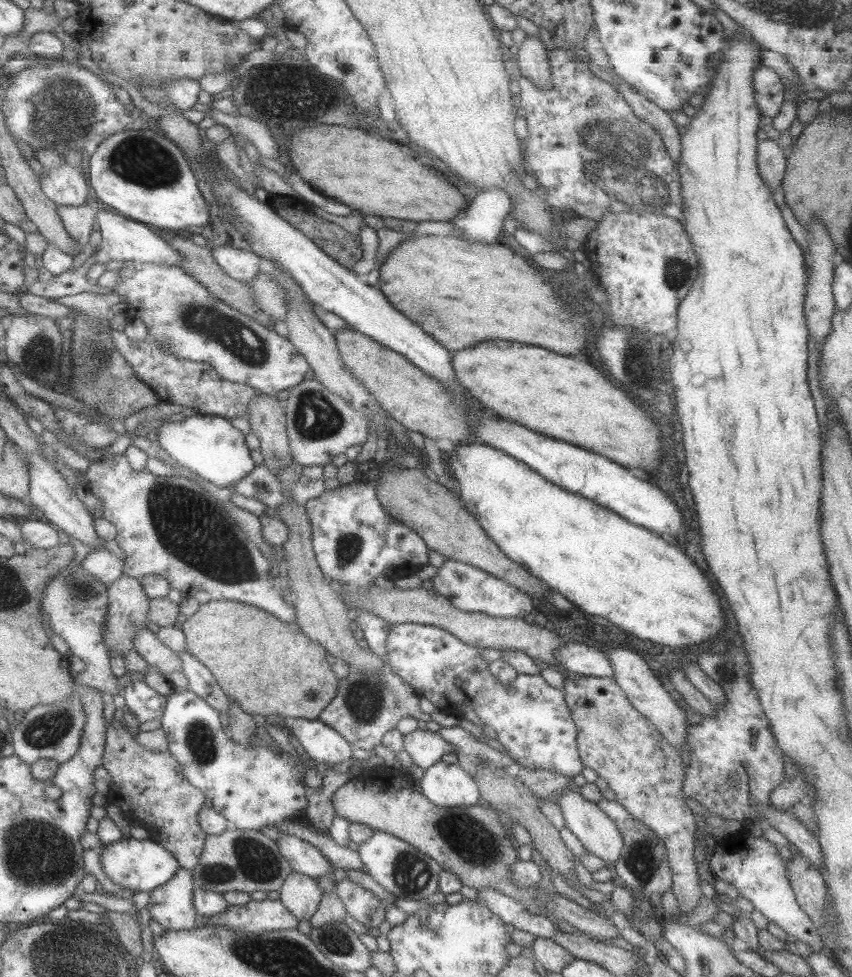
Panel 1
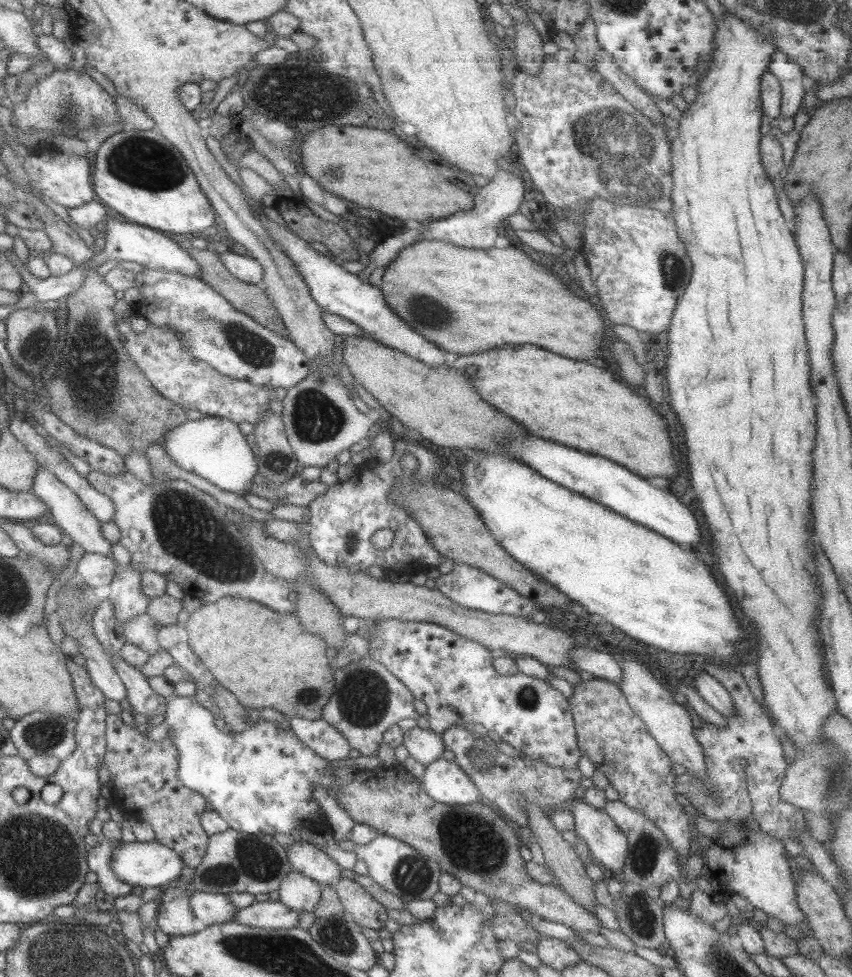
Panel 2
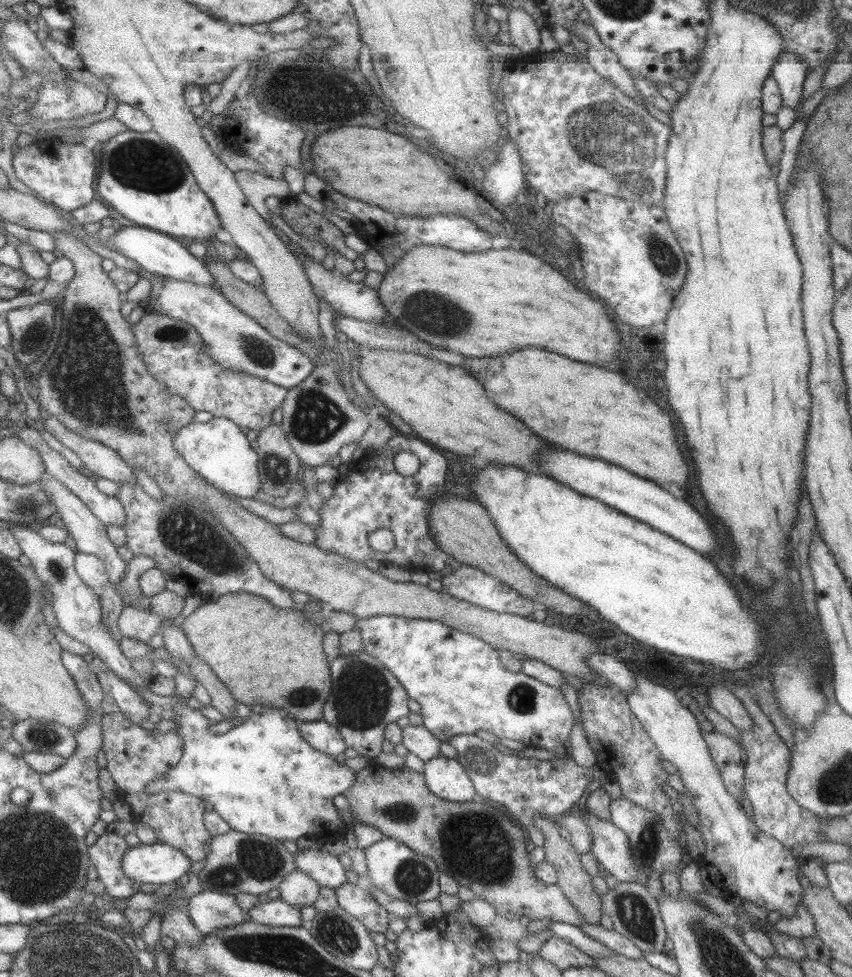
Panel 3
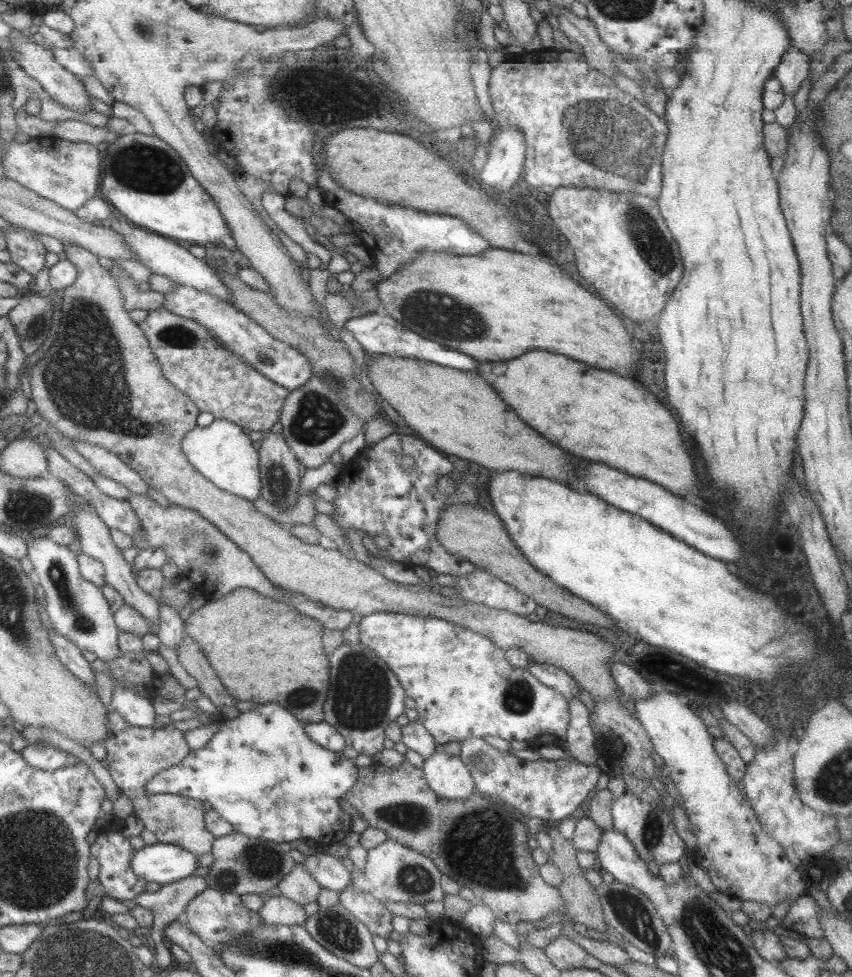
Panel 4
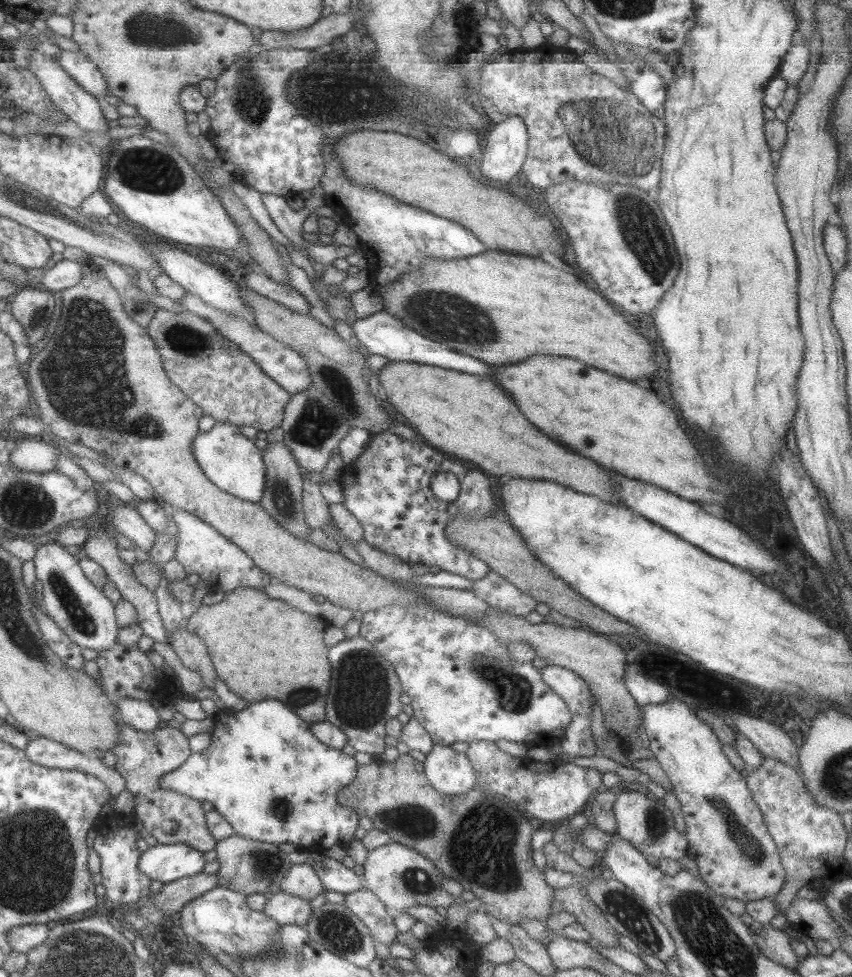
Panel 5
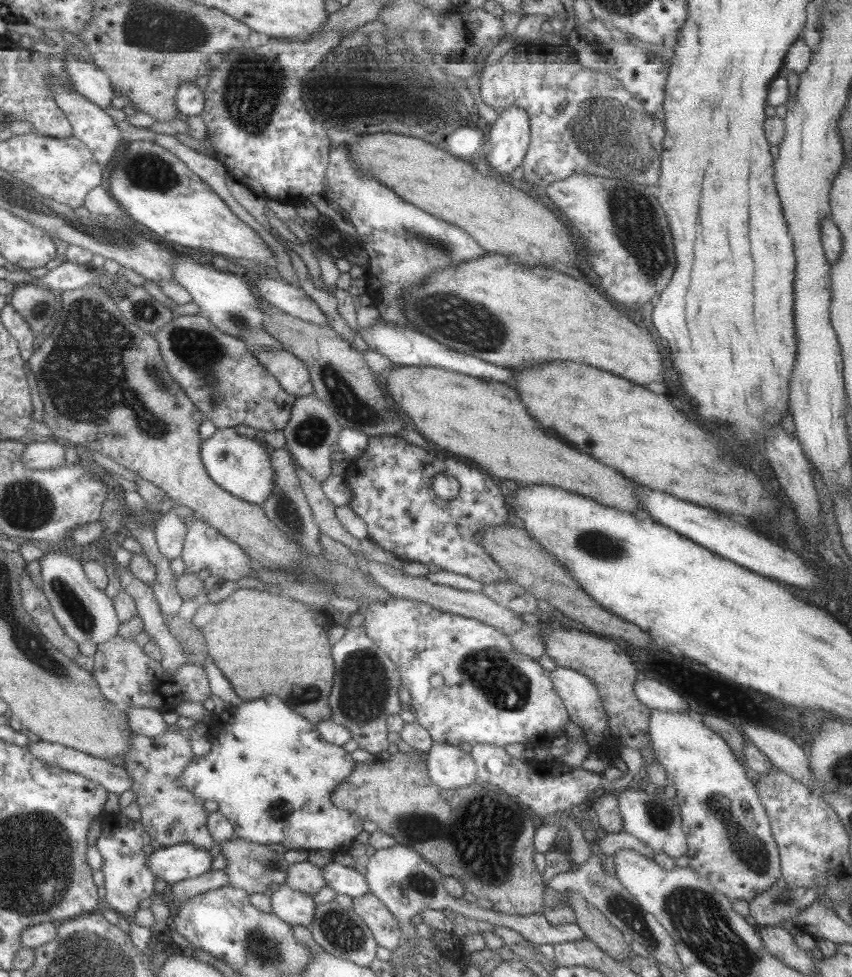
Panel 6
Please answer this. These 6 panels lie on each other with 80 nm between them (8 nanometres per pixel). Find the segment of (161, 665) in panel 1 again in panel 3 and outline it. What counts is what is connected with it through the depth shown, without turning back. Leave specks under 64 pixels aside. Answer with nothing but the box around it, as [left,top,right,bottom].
[117,606,163,645]

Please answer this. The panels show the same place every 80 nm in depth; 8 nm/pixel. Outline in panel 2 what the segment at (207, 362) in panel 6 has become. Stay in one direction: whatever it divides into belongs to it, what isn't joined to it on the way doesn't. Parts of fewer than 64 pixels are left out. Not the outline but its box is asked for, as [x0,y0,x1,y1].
[122,322,285,424]

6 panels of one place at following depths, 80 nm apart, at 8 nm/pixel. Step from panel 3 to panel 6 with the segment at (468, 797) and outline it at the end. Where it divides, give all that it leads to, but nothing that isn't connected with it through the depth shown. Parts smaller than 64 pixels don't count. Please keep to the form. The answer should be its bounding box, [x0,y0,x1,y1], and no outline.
[424,741,476,790]

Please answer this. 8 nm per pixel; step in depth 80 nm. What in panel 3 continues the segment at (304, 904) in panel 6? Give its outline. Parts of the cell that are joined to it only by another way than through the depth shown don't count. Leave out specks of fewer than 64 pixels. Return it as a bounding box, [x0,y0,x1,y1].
[248,898,299,927]

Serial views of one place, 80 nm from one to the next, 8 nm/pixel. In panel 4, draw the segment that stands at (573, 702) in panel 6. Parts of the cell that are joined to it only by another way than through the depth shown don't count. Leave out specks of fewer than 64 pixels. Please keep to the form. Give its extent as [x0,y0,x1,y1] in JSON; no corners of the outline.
[526,662,578,700]

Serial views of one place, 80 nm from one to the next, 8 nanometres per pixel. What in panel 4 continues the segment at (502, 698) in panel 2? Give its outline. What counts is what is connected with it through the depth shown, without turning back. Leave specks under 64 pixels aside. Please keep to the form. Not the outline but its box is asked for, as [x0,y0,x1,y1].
[357,612,570,749]

